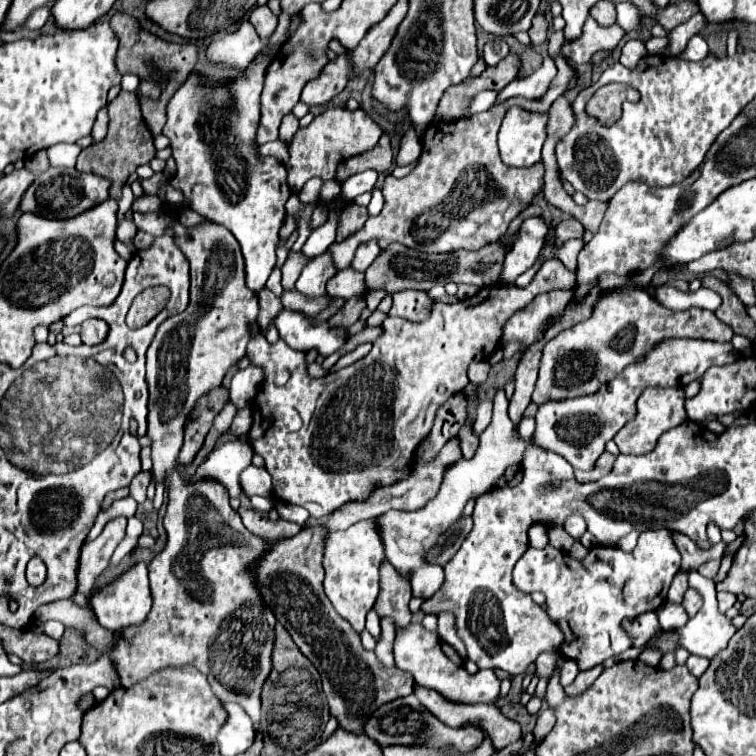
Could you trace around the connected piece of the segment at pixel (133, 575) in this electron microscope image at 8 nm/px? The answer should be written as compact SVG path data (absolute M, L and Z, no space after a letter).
M144 562L134 564L130 570L126 570L122 576L118 576L112 584L106 584L92 592L94 610L98 616L98 622L104 628L122 628L122 626L134 626L140 624L146 614L150 612L150 588L148 588L148 570Z

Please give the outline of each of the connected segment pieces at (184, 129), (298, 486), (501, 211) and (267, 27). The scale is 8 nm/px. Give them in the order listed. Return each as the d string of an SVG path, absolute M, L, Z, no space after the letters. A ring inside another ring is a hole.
M266 64L262 68L254 68L246 80L238 76L236 82L222 84L218 88L204 88L198 76L190 76L172 100L166 106L166 126L162 130L164 136L170 138L172 158L176 160L178 172L172 184L182 190L182 194L190 200L190 208L212 220L216 224L226 226L238 240L244 256L244 272L246 272L246 286L252 292L260 292L276 264L276 244L278 244L278 230L284 220L284 204L292 196L292 190L286 182L286 168L276 158L256 158L254 156L254 130L258 128L258 96L262 92L262 76L266 74Z
M558 258L546 260L536 272L534 280L518 290L516 286L496 286L480 290L476 296L460 300L456 304L444 304L436 300L432 304L430 316L422 322L410 322L406 318L386 318L384 334L374 342L372 350L358 362L348 368L336 370L332 376L310 378L306 372L306 356L304 352L294 352L286 348L282 340L276 344L268 344L264 340L260 328L250 328L250 342L246 356L252 366L264 370L264 380L260 392L268 396L266 410L270 416L254 416L252 428L248 432L250 446L254 454L260 454L266 462L266 470L272 476L274 494L288 502L302 506L314 518L328 516L338 510L346 502L364 502L376 488L392 486L410 476L410 466L416 454L416 448L428 436L434 414L442 402L446 402L452 394L458 394L466 384L468 364L484 352L490 356L494 348L498 348L498 334L502 334L502 324L520 308L530 304L534 296L542 292L550 292L550 288L574 288L576 272L568 270ZM286 406L294 408L302 418L302 428L298 432L290 432L286 424ZM390 444L390 454L372 454L374 448L386 448Z
M552 32L548 40L548 52L552 52L552 60L558 68L558 74L550 82L548 92L542 98L510 98L482 114L476 114L470 120L456 122L438 122L430 124L426 130L422 144L424 150L418 158L418 166L404 178L386 176L382 186L384 208L378 216L368 218L364 228L354 236L346 238L340 244L332 244L328 250L332 252L334 264L338 270L350 266L354 258L354 250L370 240L378 238L380 248L388 248L392 242L400 242L408 248L420 252L454 252L464 246L488 246L498 242L502 234L506 234L508 224L532 204L536 194L542 190L544 168L542 162L534 168L510 168L502 164L498 156L496 136L502 124L502 118L510 106L530 108L532 112L548 112L550 104L562 96L566 84L572 78L570 66L564 62L560 54L560 46L564 44L562 32Z
M258 6L250 10L250 24L256 28L258 36L262 40L266 40L266 36L270 36L270 32L274 32L274 24L278 24L278 18L270 12L268 6Z

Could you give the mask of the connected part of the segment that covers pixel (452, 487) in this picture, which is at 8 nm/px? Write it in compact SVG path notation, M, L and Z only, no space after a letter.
M498 388L494 394L494 416L490 426L480 434L480 448L472 460L458 460L444 476L444 482L440 486L440 492L420 510L416 512L398 512L390 510L378 518L378 534L380 540L386 548L386 558L392 562L392 566L402 574L410 576L410 586L412 586L412 596L420 598L430 598L434 592L442 586L442 566L432 566L426 564L426 552L434 546L434 540L454 520L462 514L462 508L470 498L482 496L486 490L490 490L496 480L504 474L504 470L512 464L520 464L524 452L524 440L520 434L512 430L512 420L508 418L508 402L504 396L504 390Z

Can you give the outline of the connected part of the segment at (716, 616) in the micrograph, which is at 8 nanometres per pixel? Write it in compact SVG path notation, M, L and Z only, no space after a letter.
M694 570L688 578L688 586L702 596L704 604L698 614L678 630L680 646L684 646L690 654L712 658L718 654L718 650L726 648L728 640L738 628L718 610L716 588L710 578L704 578Z

